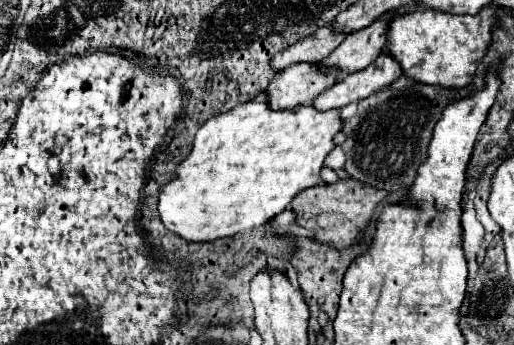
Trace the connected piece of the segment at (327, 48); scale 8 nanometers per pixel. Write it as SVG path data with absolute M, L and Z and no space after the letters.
M325 26L321 30L315 30L311 36L295 42L293 46L285 48L283 52L277 52L271 58L271 66L275 70L281 70L299 62L317 64L323 58L327 58L343 42L343 38L345 34L333 34L331 26Z

